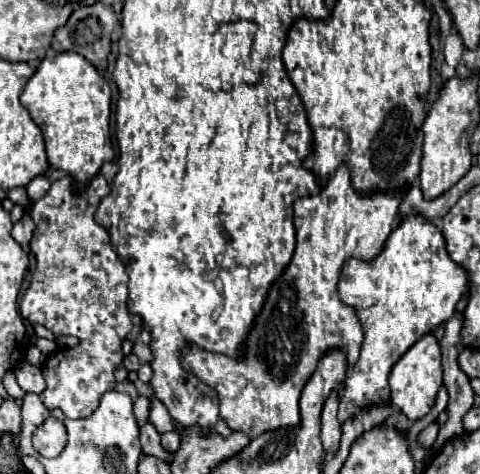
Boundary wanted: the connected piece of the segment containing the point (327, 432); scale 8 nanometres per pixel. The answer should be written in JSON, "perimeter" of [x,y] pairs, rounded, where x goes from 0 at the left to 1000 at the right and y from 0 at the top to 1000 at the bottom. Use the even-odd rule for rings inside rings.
{"perimeter":[[[692,827],[675,852],[669,878],[667,924],[683,954],[679,960],[696,958],[708,932],[708,890],[700,882],[700,865],[704,865],[704,827]]]}

